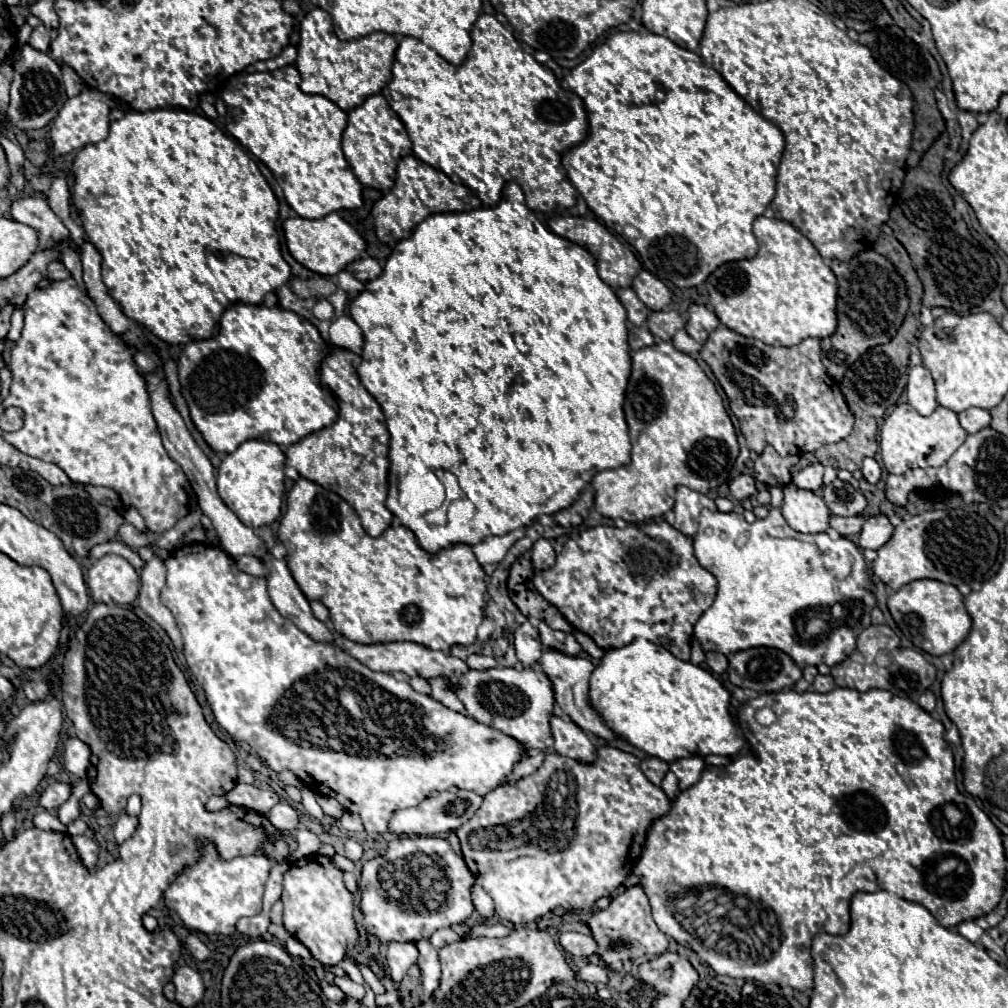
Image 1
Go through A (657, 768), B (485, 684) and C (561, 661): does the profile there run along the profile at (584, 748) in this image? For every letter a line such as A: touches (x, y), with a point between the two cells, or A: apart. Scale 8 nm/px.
A: apart
B: touches (549, 725)
C: touches (579, 726)

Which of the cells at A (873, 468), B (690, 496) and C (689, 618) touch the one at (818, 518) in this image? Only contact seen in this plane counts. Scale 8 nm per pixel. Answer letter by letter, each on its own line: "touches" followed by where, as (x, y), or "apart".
A: apart
B: apart
C: apart

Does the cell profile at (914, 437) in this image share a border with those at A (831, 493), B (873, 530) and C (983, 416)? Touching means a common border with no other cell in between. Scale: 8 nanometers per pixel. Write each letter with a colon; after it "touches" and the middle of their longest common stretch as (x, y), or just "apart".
A: apart
B: apart
C: touches (960, 424)

